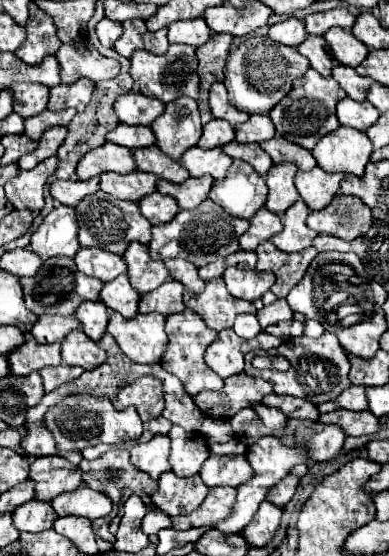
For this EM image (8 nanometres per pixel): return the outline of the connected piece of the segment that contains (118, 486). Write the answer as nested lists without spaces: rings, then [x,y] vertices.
[[[112,447],[102,457],[88,461],[82,459],[80,465],[82,479],[90,489],[108,495],[114,505],[118,503],[124,489],[152,495],[158,489],[158,481],[150,479],[146,473],[130,465],[130,453],[122,447]]]

